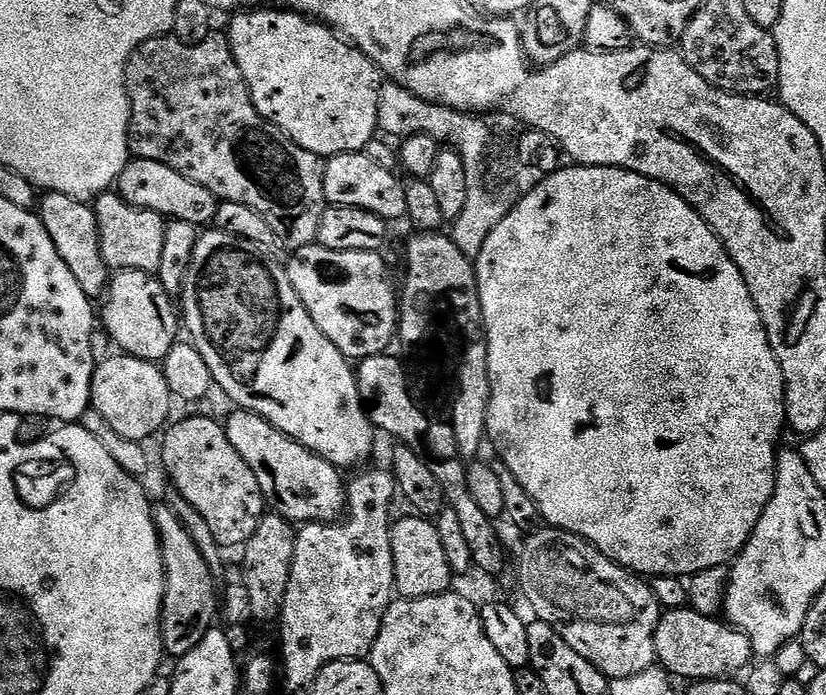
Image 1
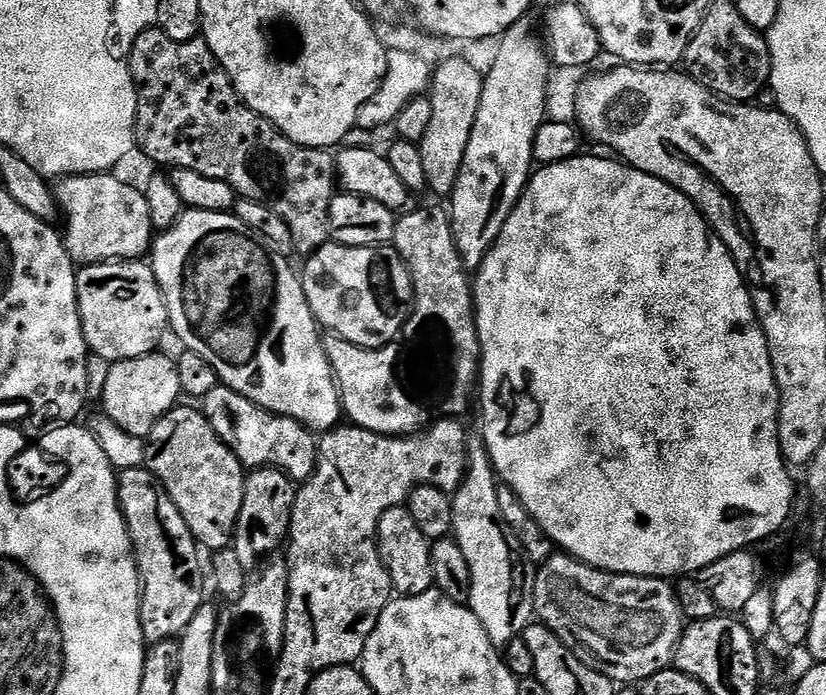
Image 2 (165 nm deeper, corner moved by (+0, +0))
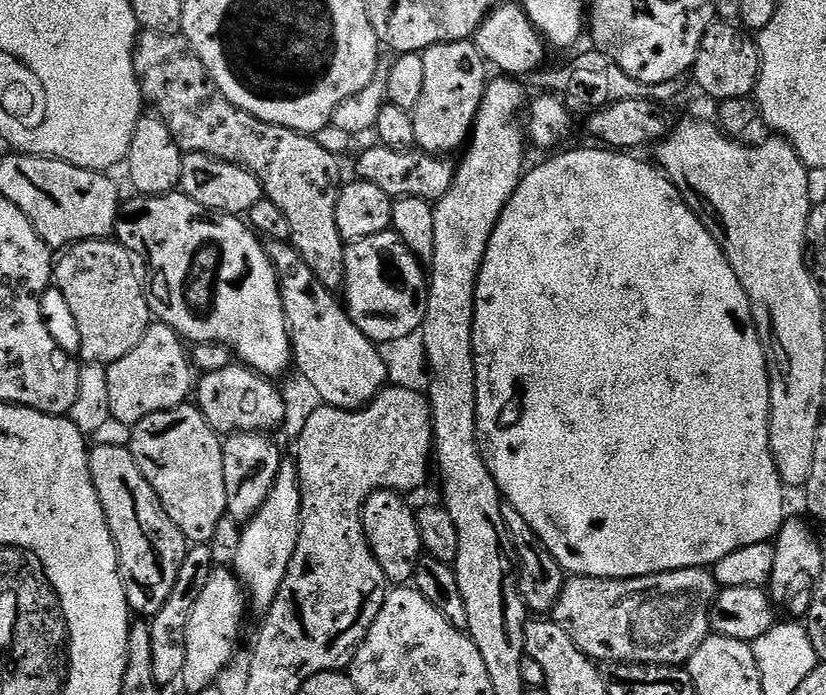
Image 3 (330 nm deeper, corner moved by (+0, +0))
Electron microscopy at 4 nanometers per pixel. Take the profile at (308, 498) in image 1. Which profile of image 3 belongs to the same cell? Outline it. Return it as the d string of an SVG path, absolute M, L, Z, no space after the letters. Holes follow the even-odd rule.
M234 362L222 370L205 372L199 377L194 400L200 413L217 434L263 432L276 428L288 416L288 404L269 377L252 371L243 363Z

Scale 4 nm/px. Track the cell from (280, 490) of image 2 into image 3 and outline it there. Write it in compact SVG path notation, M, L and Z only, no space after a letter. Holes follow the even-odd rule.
M237 432L223 441L228 516L241 526L255 518L258 510L262 510L280 474L280 448L270 437L263 432Z

